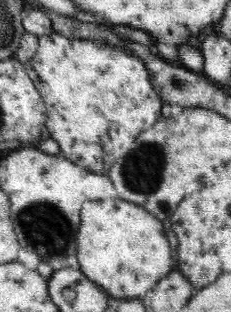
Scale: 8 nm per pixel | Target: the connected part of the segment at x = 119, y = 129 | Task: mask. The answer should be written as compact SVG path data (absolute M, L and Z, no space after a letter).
M57 32L49 34L49 36L40 36L38 37L38 41L39 46L37 47L35 56L30 58L28 62L23 63L23 67L34 82L36 89L42 96L45 109L47 109L45 136L56 140L57 144L60 146L61 156L65 157L67 160L92 173L107 174L115 160L119 159L121 156L125 156L131 148L135 148L135 138L137 138L141 132L145 132L145 130L149 130L152 126L155 126L162 116L161 105L163 102L157 94L157 91L153 88L153 83L151 83L151 77L149 77L146 63L135 56L135 54L131 53L129 49L123 49L123 47L119 47L119 45L111 47L111 45L105 45L105 43L93 40L70 39Z

